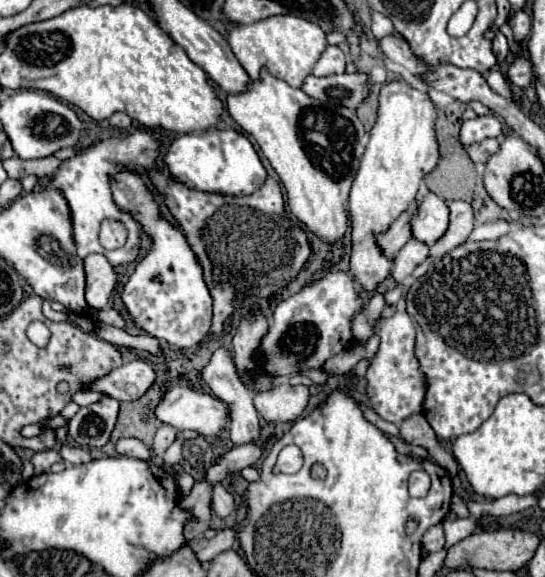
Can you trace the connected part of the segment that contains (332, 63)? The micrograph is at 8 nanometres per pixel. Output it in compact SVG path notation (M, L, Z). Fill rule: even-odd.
M328 45L314 65L314 75L316 77L326 77L334 73L344 73L346 69L346 55L338 45Z

